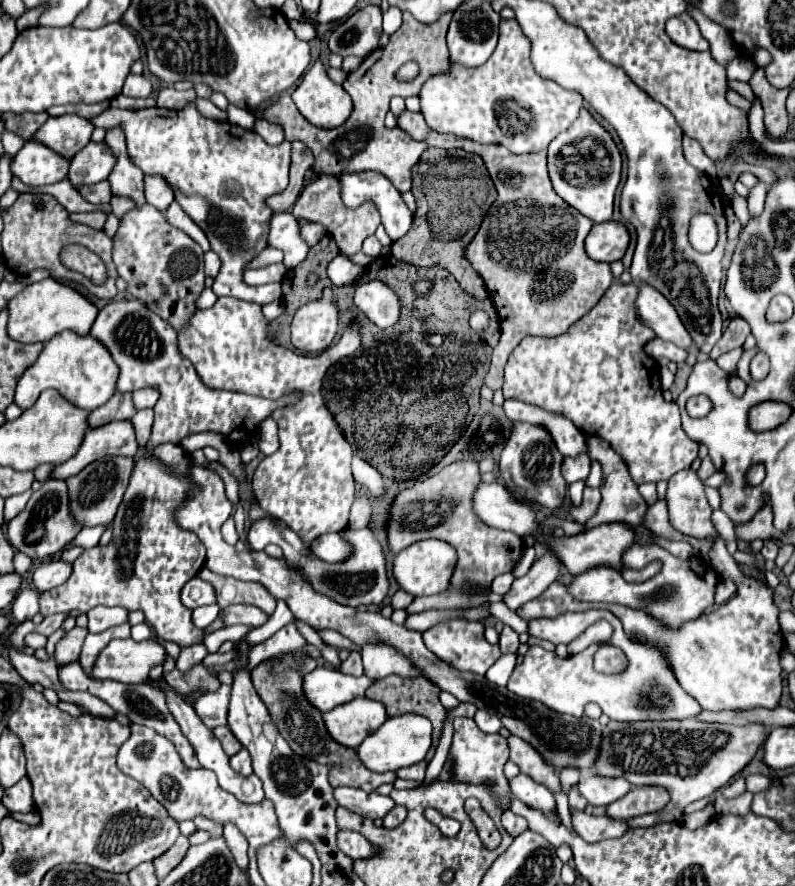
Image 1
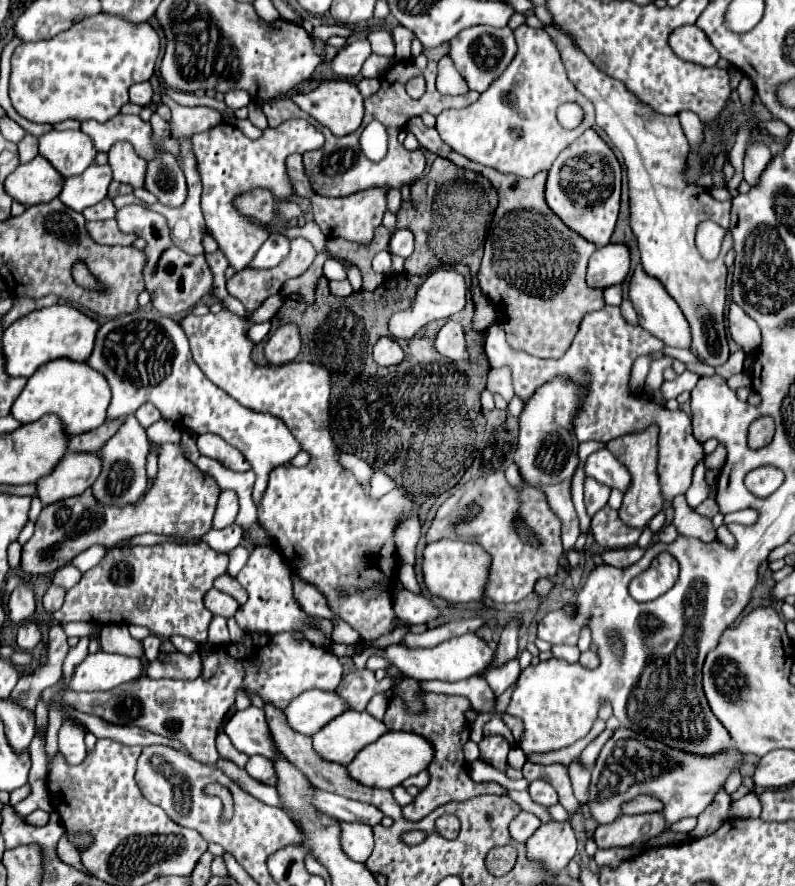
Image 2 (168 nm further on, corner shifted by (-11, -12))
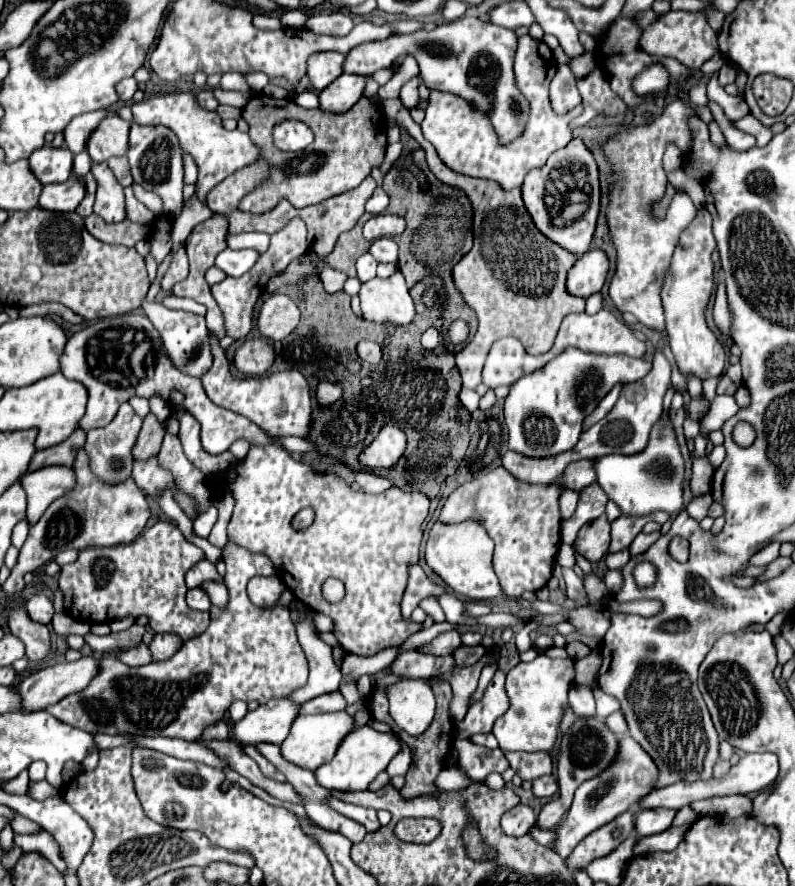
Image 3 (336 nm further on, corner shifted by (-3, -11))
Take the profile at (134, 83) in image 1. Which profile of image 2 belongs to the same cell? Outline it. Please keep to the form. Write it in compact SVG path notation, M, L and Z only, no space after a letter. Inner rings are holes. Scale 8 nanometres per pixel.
M140 82L140 84L134 84L130 88L130 102L134 102L134 104L148 106L152 96L154 96L154 90L152 90L150 82Z

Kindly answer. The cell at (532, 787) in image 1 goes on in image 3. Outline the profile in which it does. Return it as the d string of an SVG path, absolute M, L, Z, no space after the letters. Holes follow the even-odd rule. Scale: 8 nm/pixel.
M544 775L544 777L534 779L534 789L532 791L534 791L536 797L552 797L558 791L556 777L554 775Z

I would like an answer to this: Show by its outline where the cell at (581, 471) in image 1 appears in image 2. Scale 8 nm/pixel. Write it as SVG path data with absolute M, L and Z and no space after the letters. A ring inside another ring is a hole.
M584 478L584 502L590 516L594 516L608 502L608 496L610 496L610 488L598 484L596 480Z

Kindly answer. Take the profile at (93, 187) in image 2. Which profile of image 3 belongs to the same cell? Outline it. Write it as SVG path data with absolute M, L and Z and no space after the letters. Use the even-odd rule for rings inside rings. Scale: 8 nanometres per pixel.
M78 177L68 179L66 183L54 183L54 185L46 185L42 189L38 207L46 209L46 211L74 211L82 197L86 195L84 191L84 183Z

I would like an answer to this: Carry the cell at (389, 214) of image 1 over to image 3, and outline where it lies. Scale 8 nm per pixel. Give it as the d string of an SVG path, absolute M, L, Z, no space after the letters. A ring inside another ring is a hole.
M380 237L370 247L372 257L378 263L396 263L398 261L398 245L390 237Z

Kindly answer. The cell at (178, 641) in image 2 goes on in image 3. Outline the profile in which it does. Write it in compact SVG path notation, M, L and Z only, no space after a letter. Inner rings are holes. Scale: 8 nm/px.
M156 633L152 643L148 645L148 649L152 653L152 661L170 659L170 655L174 655L180 647L182 647L182 639L172 633Z

